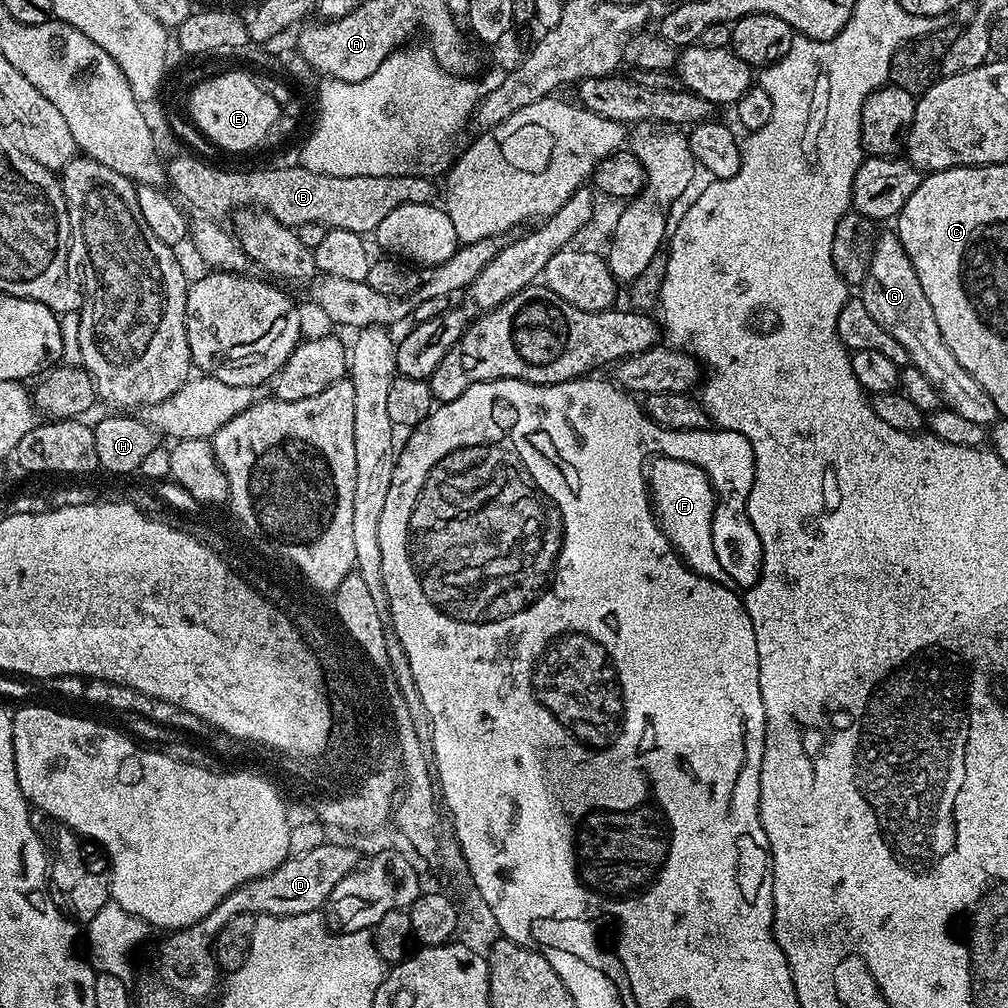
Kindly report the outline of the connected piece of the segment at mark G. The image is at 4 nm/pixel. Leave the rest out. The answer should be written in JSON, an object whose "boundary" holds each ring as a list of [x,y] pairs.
{"boundary":[[[881,231],[877,235],[876,249],[868,267],[867,283],[863,285],[862,291],[866,310],[870,310],[870,318],[874,318],[878,326],[894,334],[894,338],[898,338],[902,346],[906,346],[911,367],[922,370],[922,374],[930,378],[943,407],[954,414],[962,414],[962,418],[970,422],[985,426],[996,423],[998,413],[990,394],[986,394],[986,390],[982,390],[982,386],[978,386],[978,382],[974,382],[974,378],[966,374],[965,368],[958,363],[958,358],[950,354],[950,346],[946,346],[930,302],[918,282],[918,274],[895,231]]]}

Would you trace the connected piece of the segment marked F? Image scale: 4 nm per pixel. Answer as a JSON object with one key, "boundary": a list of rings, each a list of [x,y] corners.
{"boundary":[[[653,459],[647,465],[646,479],[656,520],[685,566],[699,576],[705,576],[719,584],[728,584],[726,571],[722,570],[721,563],[714,554],[711,518],[714,516],[716,496],[706,473],[696,472],[696,468],[688,468],[688,464],[676,464],[676,460]]]}

